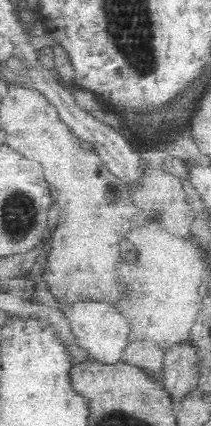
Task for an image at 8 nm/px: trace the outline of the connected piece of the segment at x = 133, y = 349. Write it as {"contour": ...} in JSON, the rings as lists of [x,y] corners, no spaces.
{"contour":[[[148,340],[129,342],[121,356],[122,362],[130,366],[138,366],[148,378],[152,379],[152,382],[161,382],[163,379],[162,362],[164,359],[164,351]]]}

